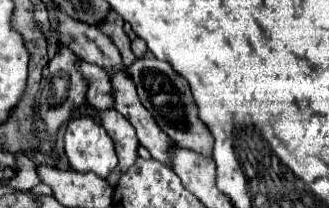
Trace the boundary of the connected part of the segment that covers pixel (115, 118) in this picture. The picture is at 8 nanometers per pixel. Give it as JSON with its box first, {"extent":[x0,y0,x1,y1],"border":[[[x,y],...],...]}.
{"extent":[99,109,139,187],"border":[[[107,109],[107,113],[99,113],[99,117],[101,117],[103,127],[107,129],[107,133],[113,139],[115,151],[117,151],[117,157],[119,157],[117,167],[105,179],[111,187],[115,187],[117,181],[119,181],[119,177],[135,163],[139,141],[137,141],[133,125],[121,113],[117,113],[115,109]]]}

